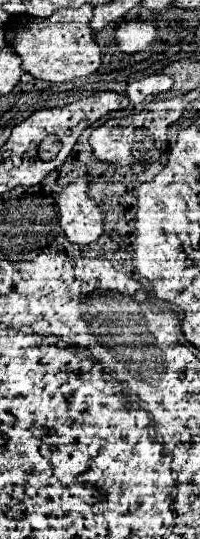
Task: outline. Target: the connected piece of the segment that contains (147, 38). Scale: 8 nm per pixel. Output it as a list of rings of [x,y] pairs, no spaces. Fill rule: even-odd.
[[[124,22],[116,30],[116,42],[126,54],[148,52],[157,38],[157,29],[150,22]]]

